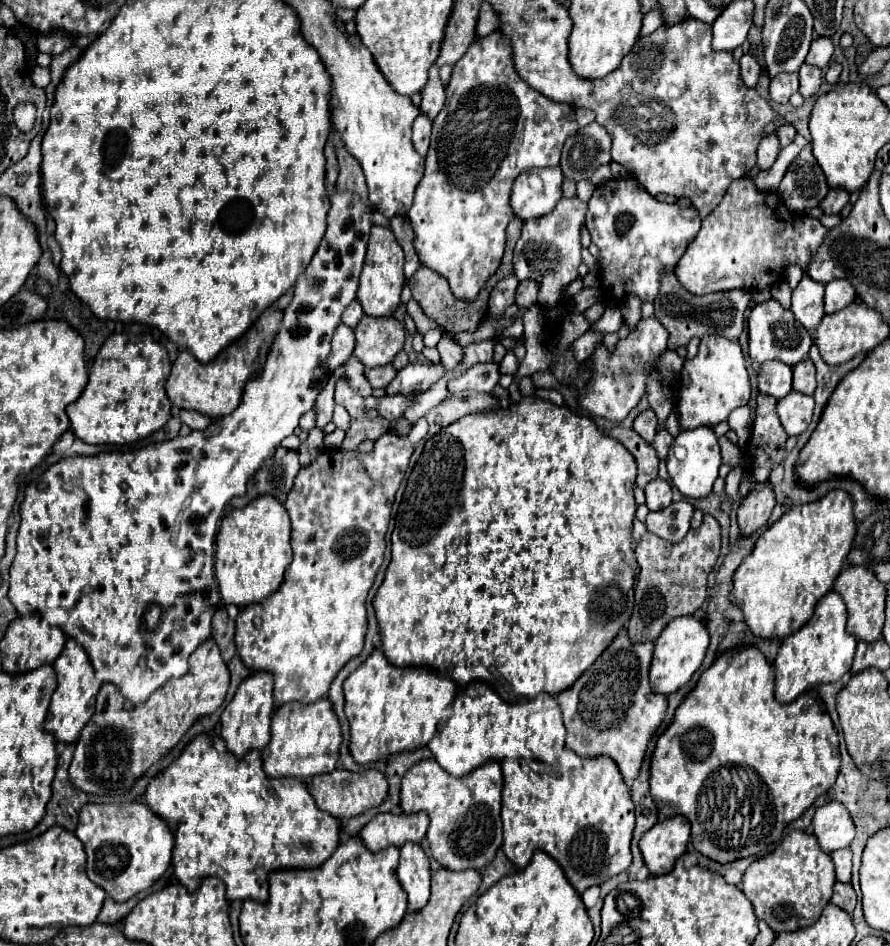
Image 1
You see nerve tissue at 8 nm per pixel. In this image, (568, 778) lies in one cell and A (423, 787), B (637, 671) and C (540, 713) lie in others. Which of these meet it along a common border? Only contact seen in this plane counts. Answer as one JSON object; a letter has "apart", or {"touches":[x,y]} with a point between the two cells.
{"A":{"touches":[500,804]},"B":{"touches":[601,755]},"C":{"touches":[534,758]}}

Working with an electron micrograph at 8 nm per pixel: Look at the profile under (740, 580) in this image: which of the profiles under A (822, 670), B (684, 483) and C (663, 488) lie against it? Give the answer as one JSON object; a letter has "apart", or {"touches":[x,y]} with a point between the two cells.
{"A":{"touches":[810,616]},"B":"apart","C":"apart"}

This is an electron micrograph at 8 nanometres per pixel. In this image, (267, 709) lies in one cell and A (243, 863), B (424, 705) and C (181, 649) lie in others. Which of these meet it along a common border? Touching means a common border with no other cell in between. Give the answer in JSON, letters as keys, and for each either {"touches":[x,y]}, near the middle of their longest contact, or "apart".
{"A":{"touches":[225,743]},"B":"apart","C":"apart"}

